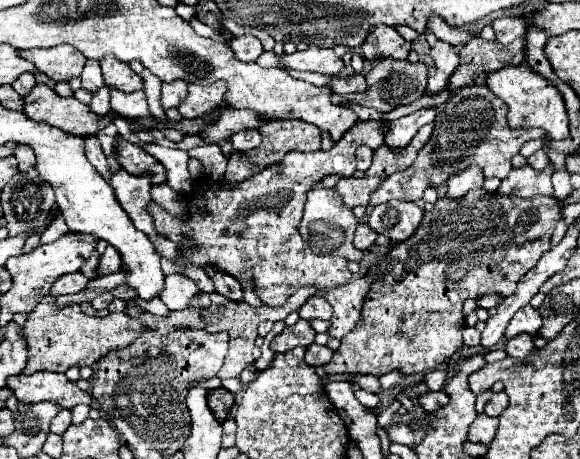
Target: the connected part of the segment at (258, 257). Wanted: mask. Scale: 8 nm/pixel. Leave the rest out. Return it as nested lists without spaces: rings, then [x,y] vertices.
[[[367,120],[367,122],[357,122],[355,128],[351,128],[339,142],[333,144],[329,152],[289,152],[283,156],[283,160],[275,162],[275,166],[265,168],[263,172],[249,176],[247,180],[239,184],[229,184],[225,178],[223,180],[211,180],[207,174],[197,178],[193,182],[193,190],[187,196],[189,204],[189,214],[185,218],[177,218],[163,210],[159,204],[149,206],[149,214],[153,216],[155,232],[165,236],[167,240],[175,242],[181,256],[195,268],[215,268],[219,272],[231,274],[239,282],[249,282],[255,290],[255,294],[263,300],[263,304],[269,306],[283,306],[297,288],[301,286],[317,286],[321,290],[339,286],[345,282],[353,280],[353,274],[347,268],[347,260],[341,256],[317,256],[313,250],[303,242],[299,236],[299,222],[303,216],[303,204],[305,204],[305,192],[311,188],[315,182],[323,180],[329,174],[339,174],[343,178],[353,176],[355,172],[355,150],[359,146],[369,146],[371,150],[377,150],[383,144],[383,126],[385,122],[381,120]]]

